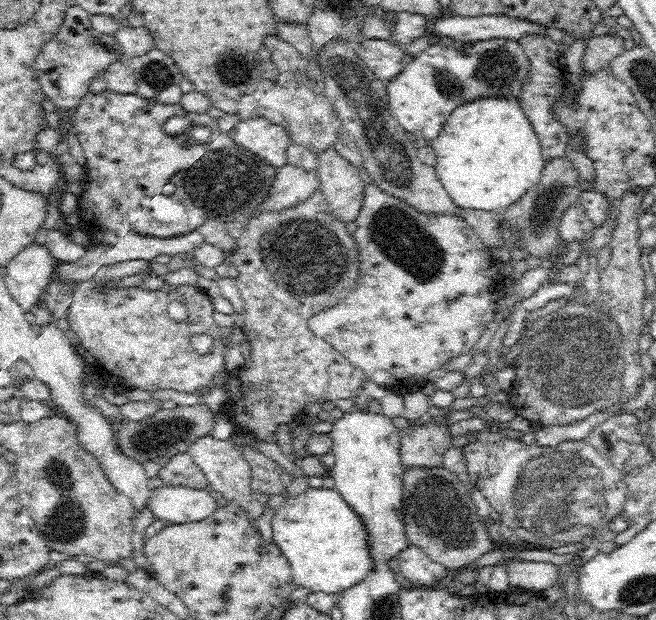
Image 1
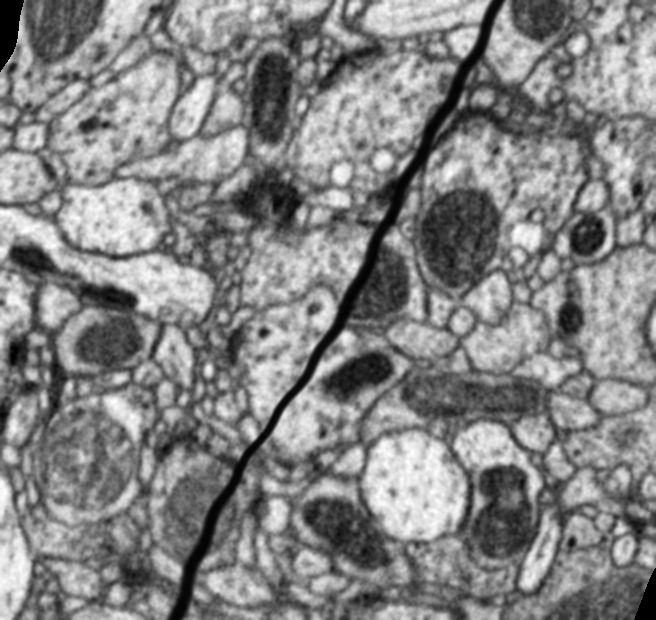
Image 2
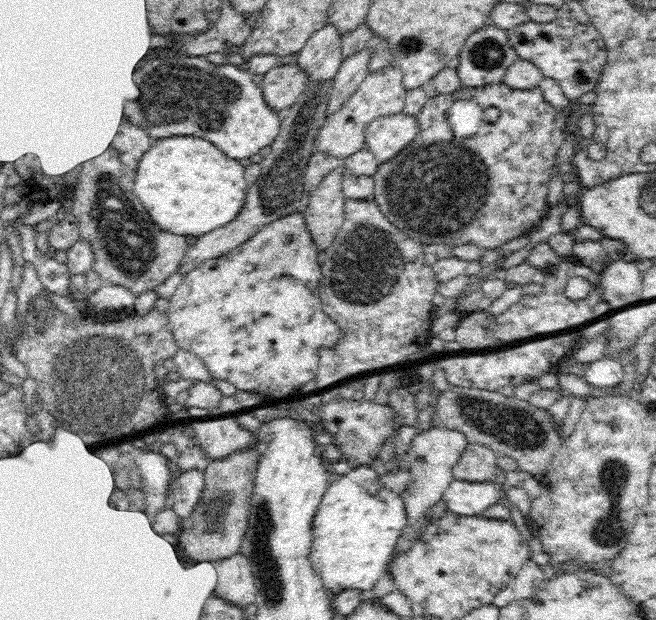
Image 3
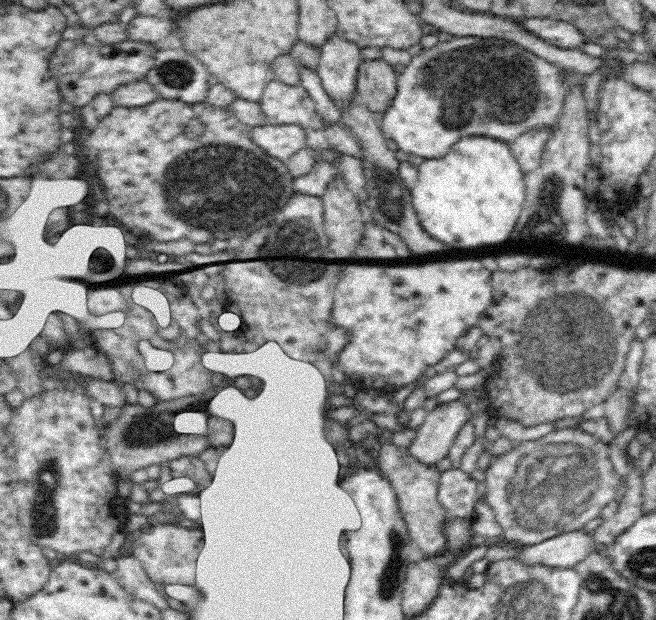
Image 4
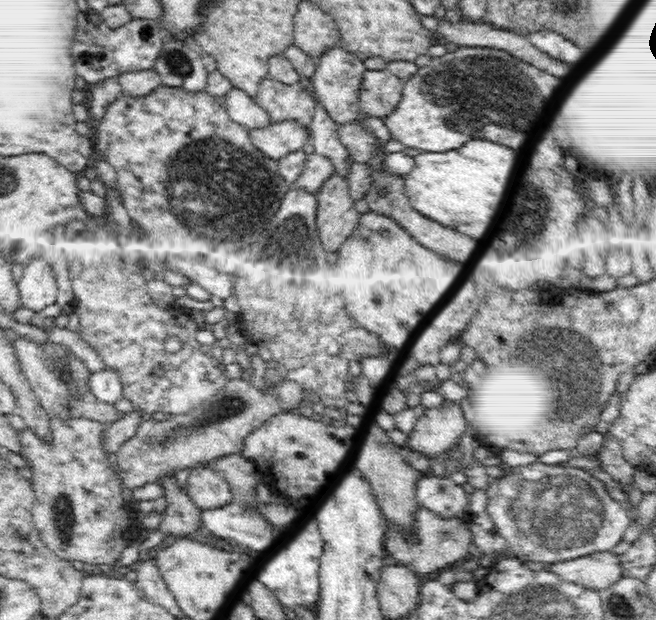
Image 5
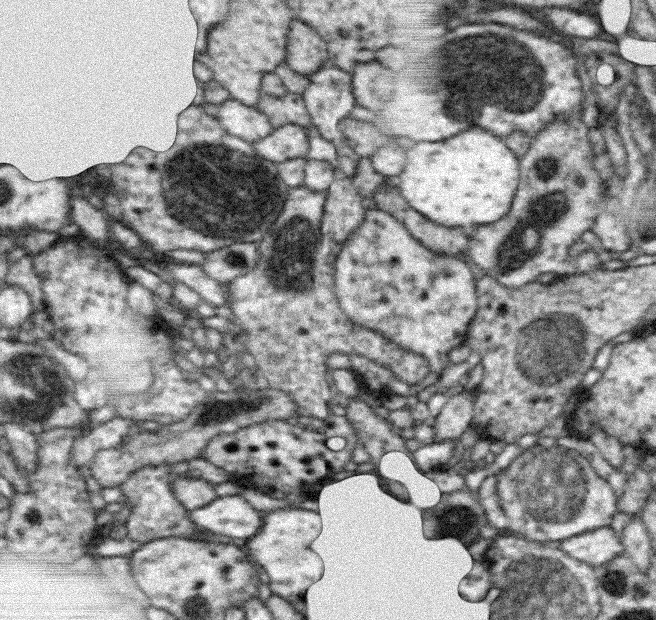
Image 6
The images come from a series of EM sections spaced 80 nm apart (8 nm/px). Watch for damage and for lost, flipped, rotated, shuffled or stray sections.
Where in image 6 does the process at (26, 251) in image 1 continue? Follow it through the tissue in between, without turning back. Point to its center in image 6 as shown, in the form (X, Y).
(11, 307)

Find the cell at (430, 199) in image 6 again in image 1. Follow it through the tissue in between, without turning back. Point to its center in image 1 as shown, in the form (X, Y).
(488, 156)

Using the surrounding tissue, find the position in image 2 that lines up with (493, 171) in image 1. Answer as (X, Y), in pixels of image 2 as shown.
(404, 491)

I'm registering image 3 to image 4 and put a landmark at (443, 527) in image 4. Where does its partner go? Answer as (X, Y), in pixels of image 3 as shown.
(209, 524)

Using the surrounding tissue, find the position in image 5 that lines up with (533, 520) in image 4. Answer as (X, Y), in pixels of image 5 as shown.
(543, 541)

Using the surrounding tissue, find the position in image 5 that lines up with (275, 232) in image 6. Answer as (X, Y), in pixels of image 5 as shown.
(273, 230)

